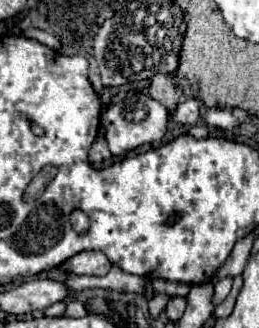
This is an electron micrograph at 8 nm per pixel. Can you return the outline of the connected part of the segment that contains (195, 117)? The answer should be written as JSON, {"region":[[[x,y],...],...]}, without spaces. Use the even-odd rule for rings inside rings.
{"region":[[[186,100],[182,102],[176,112],[172,112],[172,120],[178,124],[194,126],[200,122],[200,102],[198,100]]]}

